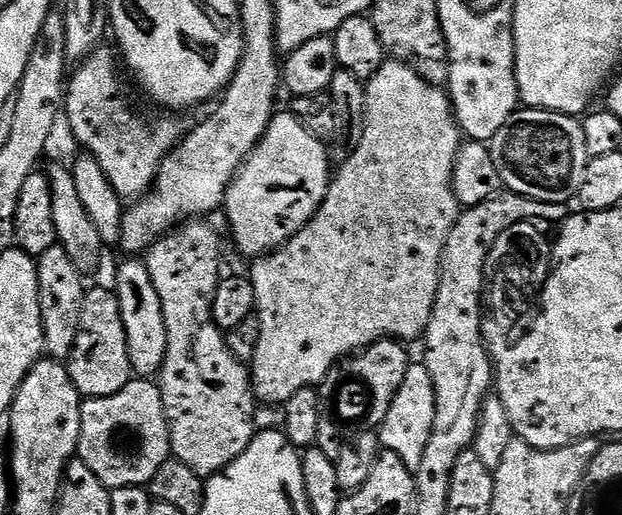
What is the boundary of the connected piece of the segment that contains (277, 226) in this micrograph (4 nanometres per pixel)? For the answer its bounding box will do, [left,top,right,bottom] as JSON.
[224,112,332,259]

